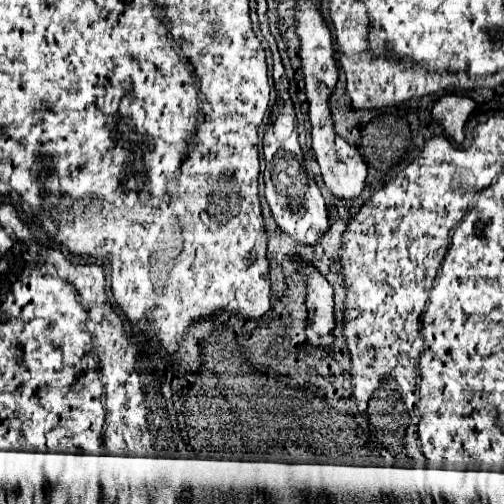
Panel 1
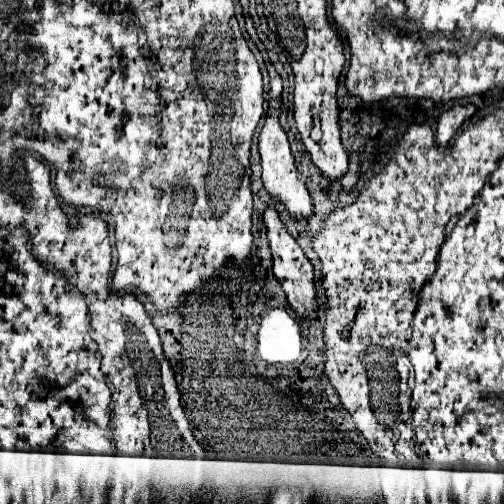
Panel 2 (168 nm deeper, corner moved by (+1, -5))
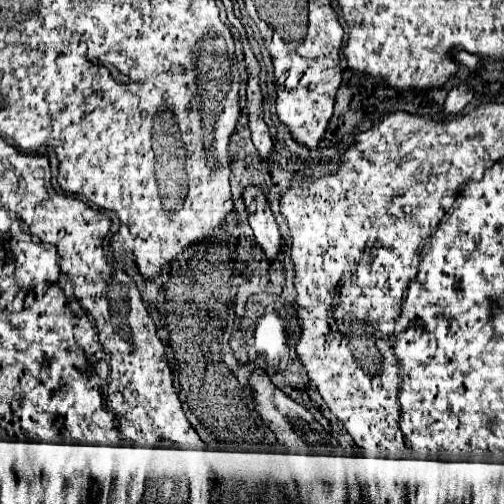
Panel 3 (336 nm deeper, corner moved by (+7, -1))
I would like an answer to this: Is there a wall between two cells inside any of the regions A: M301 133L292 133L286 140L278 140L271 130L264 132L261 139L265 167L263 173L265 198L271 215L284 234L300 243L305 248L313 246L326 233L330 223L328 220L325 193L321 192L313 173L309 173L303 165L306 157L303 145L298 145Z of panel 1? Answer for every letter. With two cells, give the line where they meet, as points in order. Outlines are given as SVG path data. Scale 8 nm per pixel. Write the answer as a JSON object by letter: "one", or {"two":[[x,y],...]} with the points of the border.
{"A":"one"}

